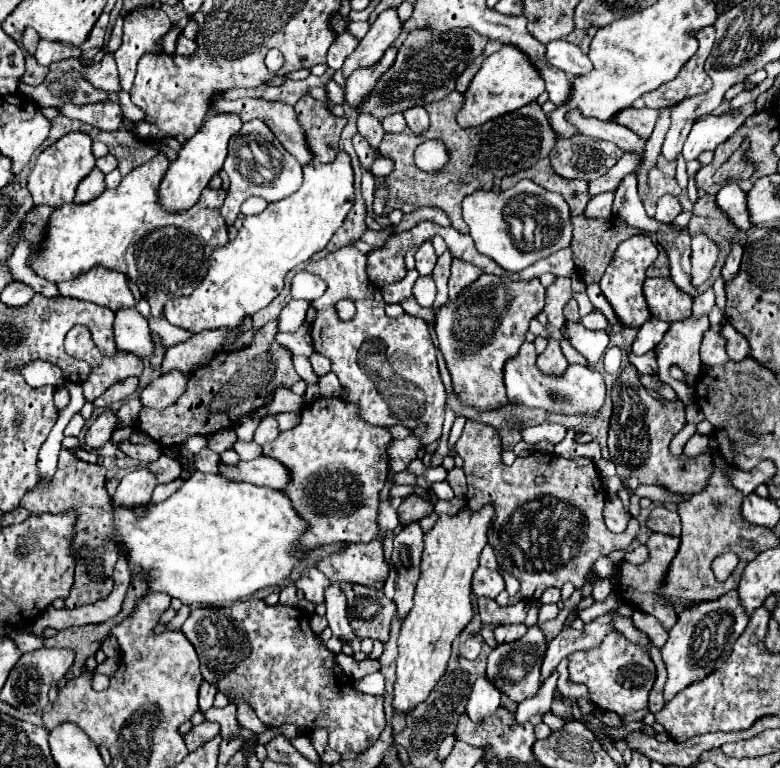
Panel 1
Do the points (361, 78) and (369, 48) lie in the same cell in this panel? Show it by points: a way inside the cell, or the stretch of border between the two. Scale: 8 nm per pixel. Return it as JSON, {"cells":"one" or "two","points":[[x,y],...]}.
{"cells":"two","points":[[346,78],[348,78],[356,69],[359,69],[360,67],[371,67],[372,65],[378,63],[378,61],[384,56],[386,49],[392,46]]}

